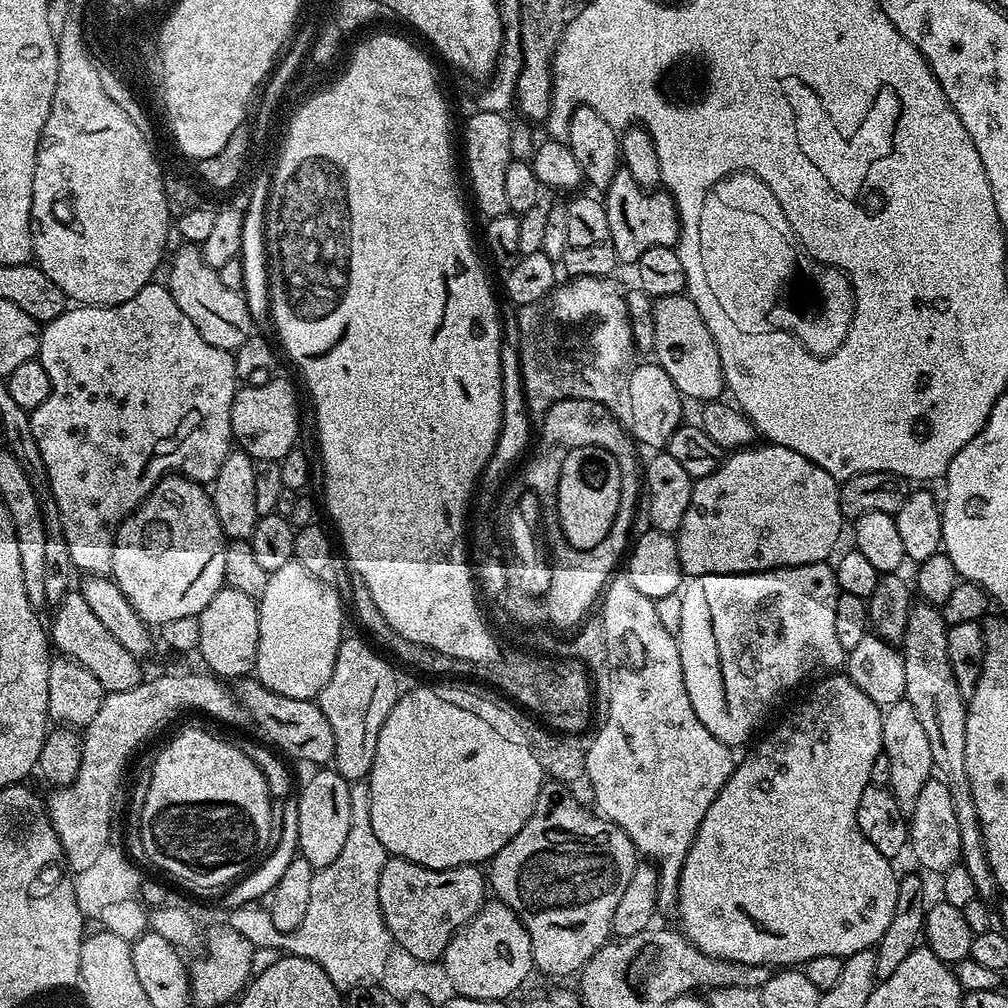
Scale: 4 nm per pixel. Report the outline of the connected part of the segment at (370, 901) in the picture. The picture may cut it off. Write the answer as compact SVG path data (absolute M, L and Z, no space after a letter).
M364 782L353 783L350 787L350 834L346 834L342 854L338 854L338 858L334 858L330 866L313 871L310 882L310 907L306 910L306 918L302 918L302 926L298 926L293 932L279 932L270 918L267 907L245 906L231 909L227 913L227 927L238 930L242 938L252 943L253 949L284 948L280 950L318 962L318 966L326 970L330 982L334 982L334 986L341 990L351 990L369 982L379 981L383 974L383 966L386 964L386 956L394 945L378 902L378 878L382 878L382 866L389 858L390 854L374 834L374 826L370 826L368 785Z

